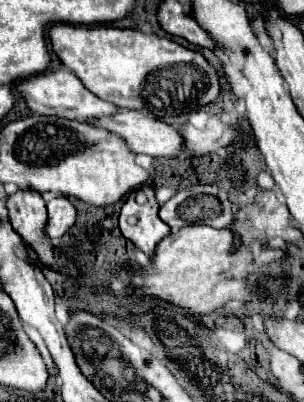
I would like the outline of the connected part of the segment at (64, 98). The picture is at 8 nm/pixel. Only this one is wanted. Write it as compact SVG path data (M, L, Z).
M64 66L62 68L50 68L46 72L36 74L36 76L18 80L16 90L20 92L20 96L24 98L26 106L32 112L44 114L44 116L58 116L58 118L84 122L92 116L110 116L112 112L118 112L118 108L114 104L108 104L108 102L100 100L98 96L94 96L92 92L88 92L84 88L84 84L80 84L80 80L76 80L76 76Z

